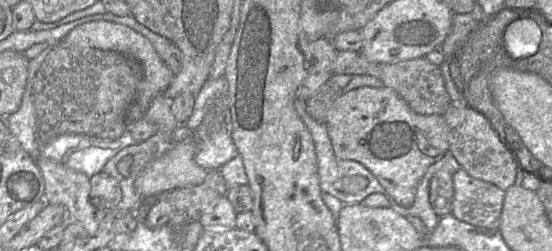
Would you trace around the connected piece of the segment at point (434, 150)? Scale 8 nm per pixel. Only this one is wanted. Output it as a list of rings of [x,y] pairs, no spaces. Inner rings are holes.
[[[360,87],[343,93],[328,111],[325,125],[335,155],[364,165],[394,200],[405,207],[414,202],[417,186],[427,169],[449,151],[448,127],[443,115],[420,115],[391,88]]]

